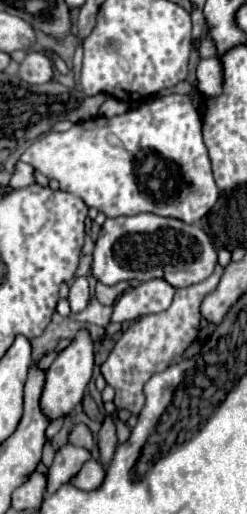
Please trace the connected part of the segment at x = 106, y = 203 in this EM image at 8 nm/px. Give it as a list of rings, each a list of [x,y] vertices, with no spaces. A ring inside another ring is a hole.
[[[182,94],[156,96],[138,108],[130,108],[122,116],[96,116],[74,124],[68,132],[48,132],[22,154],[22,162],[34,166],[48,180],[58,180],[60,190],[76,194],[88,208],[96,208],[108,218],[152,212],[192,224],[202,220],[222,196],[212,176],[208,148],[202,140],[200,114],[190,98]]]

